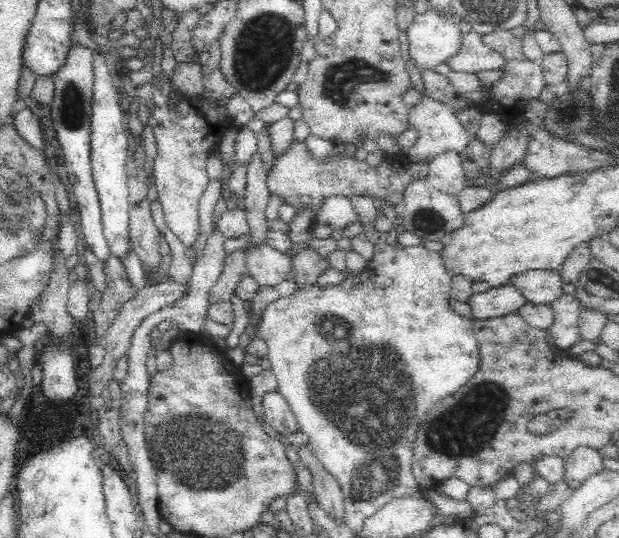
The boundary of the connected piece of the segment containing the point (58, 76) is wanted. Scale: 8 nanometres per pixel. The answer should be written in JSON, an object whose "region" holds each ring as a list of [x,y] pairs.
{"region":[[[73,43],[66,62],[54,73],[54,98],[51,103],[56,136],[62,147],[64,164],[68,169],[68,179],[73,184],[73,193],[79,209],[84,245],[99,259],[103,265],[110,256],[108,241],[102,232],[102,211],[100,199],[92,174],[91,165],[91,117],[94,82],[94,50],[87,46]]]}

